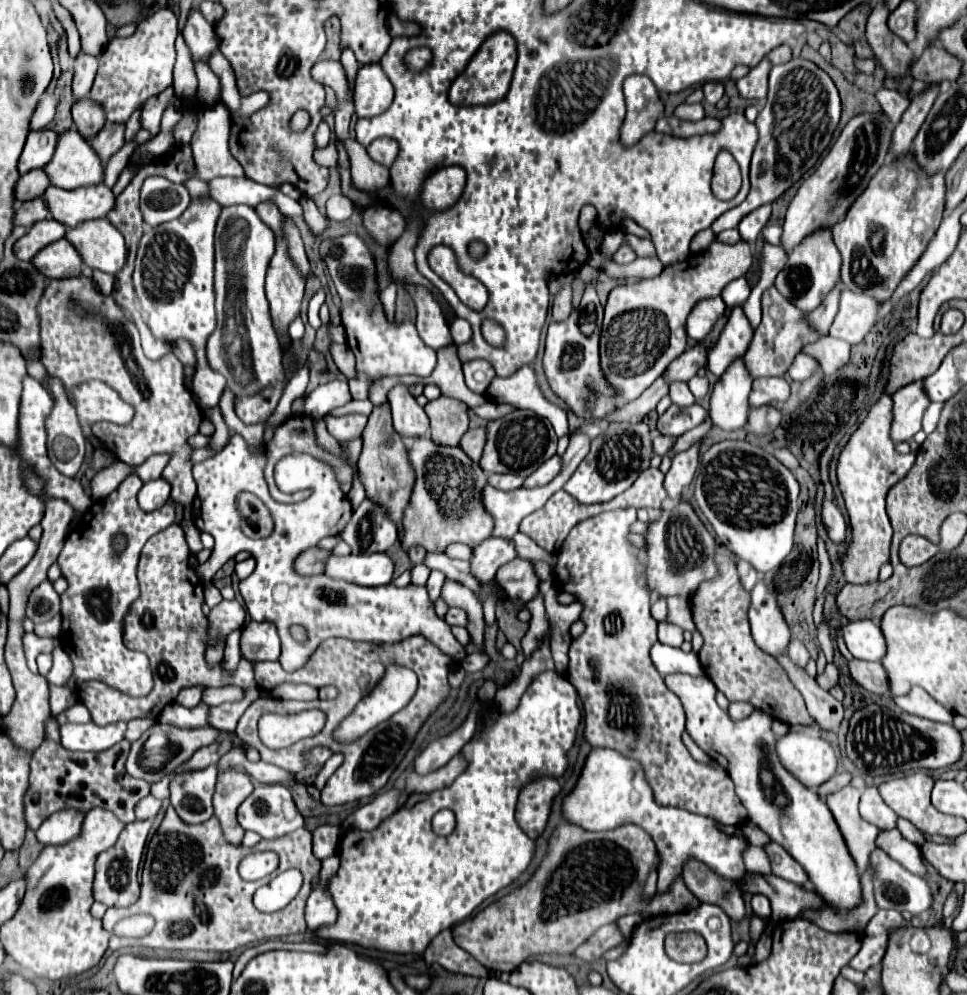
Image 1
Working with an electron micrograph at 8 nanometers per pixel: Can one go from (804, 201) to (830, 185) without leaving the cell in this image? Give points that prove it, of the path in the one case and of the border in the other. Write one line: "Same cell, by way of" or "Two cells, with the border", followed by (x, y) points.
Same cell, by way of (816, 190)

